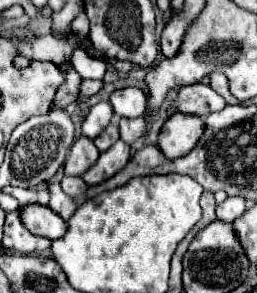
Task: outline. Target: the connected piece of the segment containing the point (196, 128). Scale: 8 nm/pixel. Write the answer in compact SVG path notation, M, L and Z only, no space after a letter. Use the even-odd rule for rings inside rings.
M170 115L158 135L158 147L168 159L190 153L204 133L204 121L196 115Z

